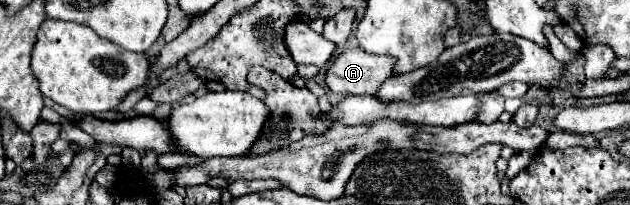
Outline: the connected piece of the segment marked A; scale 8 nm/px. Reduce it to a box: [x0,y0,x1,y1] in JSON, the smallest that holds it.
[325,48,395,94]

